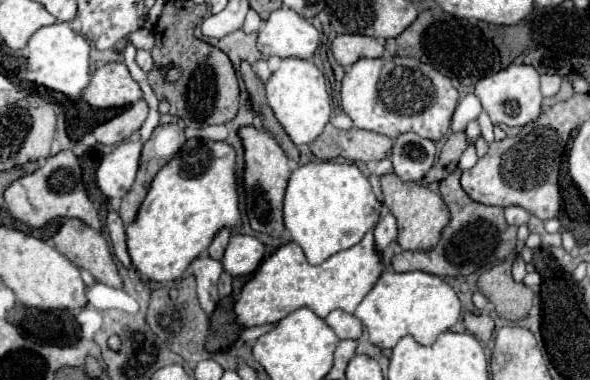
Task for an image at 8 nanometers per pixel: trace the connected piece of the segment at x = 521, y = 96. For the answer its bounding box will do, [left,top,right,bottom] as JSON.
[476,66,540,126]

